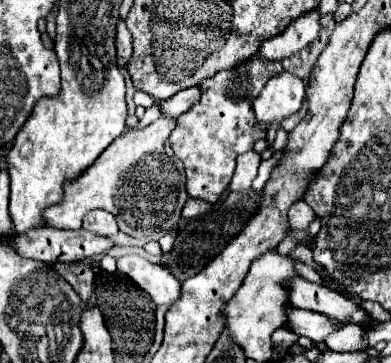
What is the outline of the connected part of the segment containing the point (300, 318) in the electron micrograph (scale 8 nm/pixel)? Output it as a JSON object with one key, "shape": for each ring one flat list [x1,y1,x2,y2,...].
{"shape":[[287,307,285,315,287,315,287,323,285,323,287,329,293,331,295,335,309,337,311,341,323,341,329,333,337,331,335,323,327,319,327,315,319,315,315,311]]}

